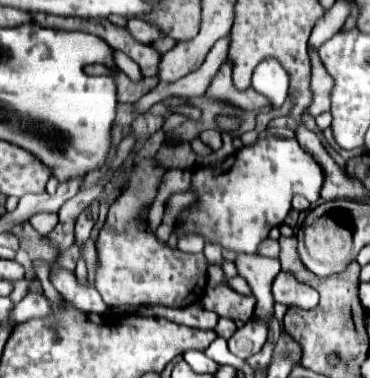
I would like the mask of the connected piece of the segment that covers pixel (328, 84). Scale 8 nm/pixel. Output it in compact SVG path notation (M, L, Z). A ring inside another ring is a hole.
M309 50L309 58L311 58L311 86L313 86L313 102L309 106L309 114L319 116L321 112L329 112L331 108L331 90L335 82L321 64L317 52Z

